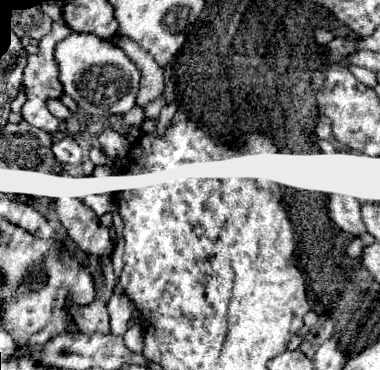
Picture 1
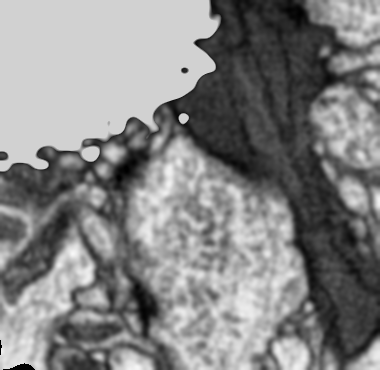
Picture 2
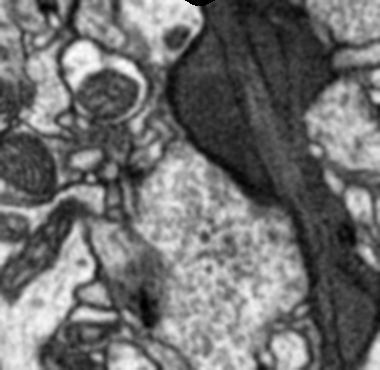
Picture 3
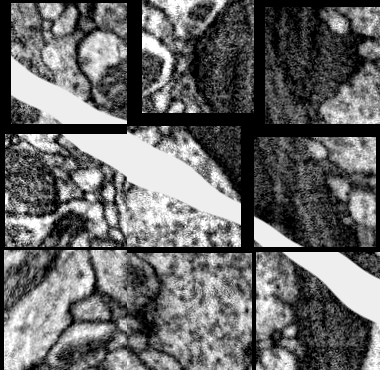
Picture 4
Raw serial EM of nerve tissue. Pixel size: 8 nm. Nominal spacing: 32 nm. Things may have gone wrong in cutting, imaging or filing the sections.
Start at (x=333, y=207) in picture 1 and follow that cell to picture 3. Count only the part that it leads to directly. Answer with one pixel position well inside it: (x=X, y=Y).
(x=358, y=200)

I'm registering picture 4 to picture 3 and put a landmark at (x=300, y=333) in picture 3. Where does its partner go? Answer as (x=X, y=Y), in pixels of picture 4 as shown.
(x=292, y=353)

